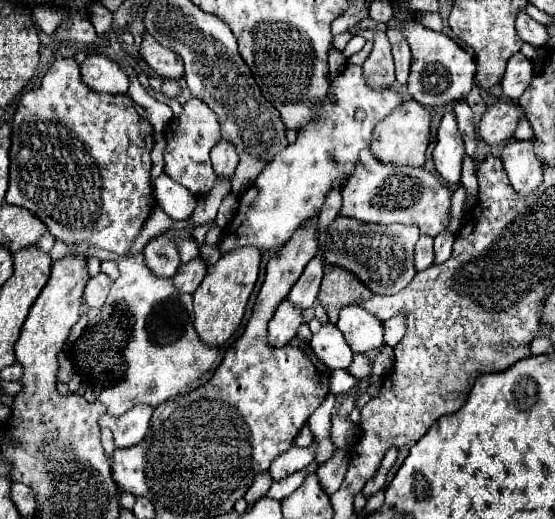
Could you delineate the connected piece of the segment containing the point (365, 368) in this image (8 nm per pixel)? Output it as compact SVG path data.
M355 355L353 363L349 367L349 373L357 379L363 379L369 375L369 371L371 371L371 361L367 359L367 355Z

